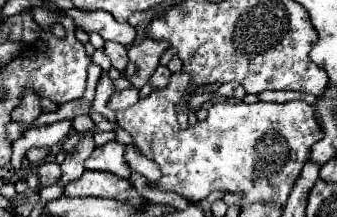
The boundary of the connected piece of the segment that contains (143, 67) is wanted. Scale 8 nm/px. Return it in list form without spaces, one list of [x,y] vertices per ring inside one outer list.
[[[144,39],[140,43],[134,43],[128,49],[128,57],[130,61],[134,61],[134,65],[138,67],[138,73],[134,77],[130,77],[130,81],[134,83],[136,89],[144,87],[148,83],[148,77],[154,73],[154,69],[160,63],[162,53],[168,49],[166,43],[156,43],[152,39]]]

